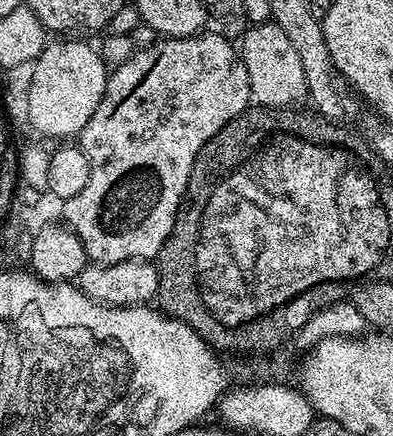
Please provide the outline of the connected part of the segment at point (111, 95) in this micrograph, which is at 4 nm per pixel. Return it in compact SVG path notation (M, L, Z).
M203 31L194 37L158 39L155 45L147 49L138 49L123 65L113 67L112 72L106 78L106 89L103 97L95 109L95 113L87 121L80 134L80 147L84 155L88 155L88 184L80 195L72 195L72 199L65 201L62 209L62 217L65 224L80 239L87 258L96 265L111 265L121 261L148 261L157 258L158 252L164 247L168 235L174 226L174 220L178 214L178 208L182 206L182 198L186 195L186 184L190 181L190 172L194 170L194 160L207 143L219 133L232 119L236 119L247 109L251 108L250 84L248 83L248 71L244 67L239 50L234 49L229 40L217 31Z

